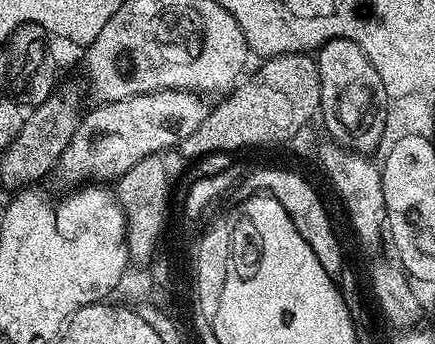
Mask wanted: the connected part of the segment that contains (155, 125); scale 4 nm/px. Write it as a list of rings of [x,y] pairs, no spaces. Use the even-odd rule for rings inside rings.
[[[159,90],[158,92],[144,92],[131,98],[122,100],[110,100],[98,103],[98,108],[93,108],[84,113],[81,118],[81,125],[75,130],[75,138],[67,142],[67,150],[59,158],[56,171],[61,172],[65,180],[81,180],[84,176],[90,176],[93,182],[116,181],[135,162],[143,162],[143,158],[165,154],[168,148],[176,149],[182,140],[190,137],[192,133],[207,118],[210,112],[210,105],[205,105],[206,97],[195,92],[184,92],[179,90]]]

